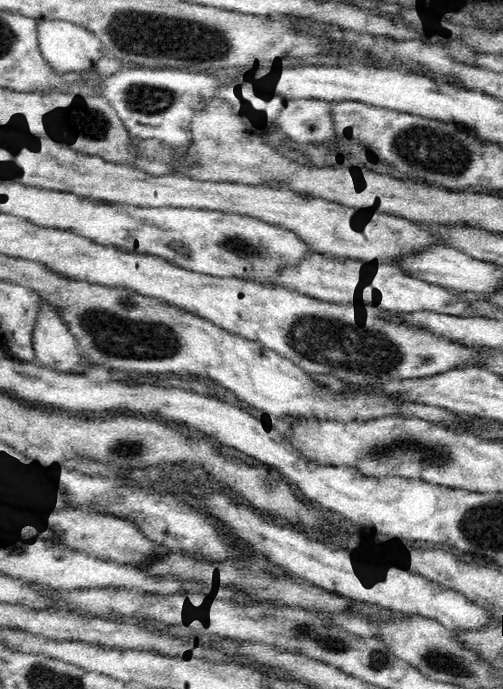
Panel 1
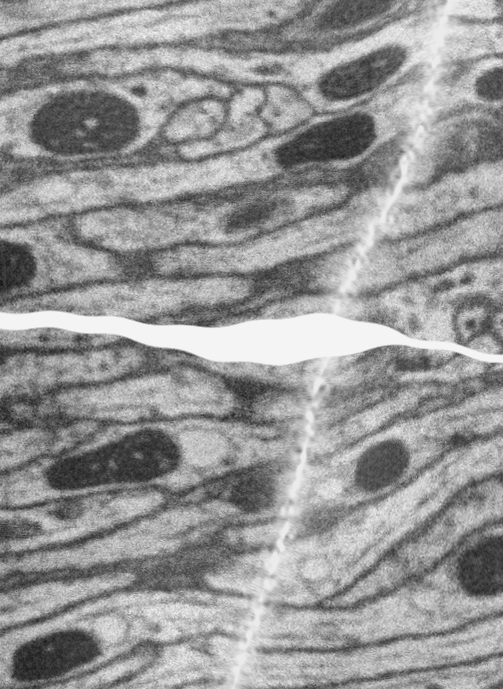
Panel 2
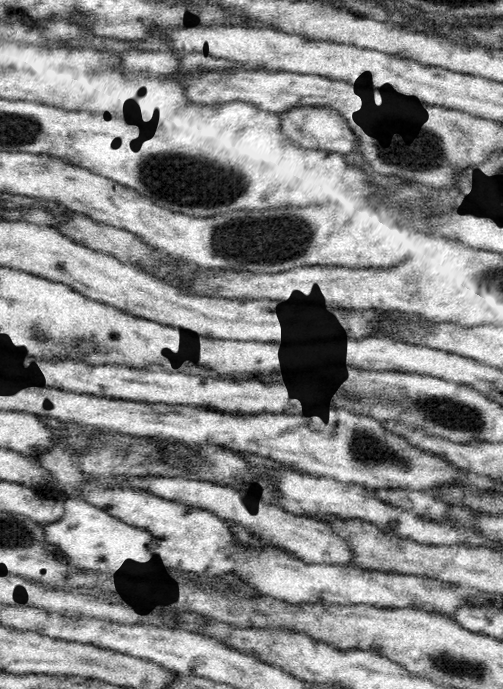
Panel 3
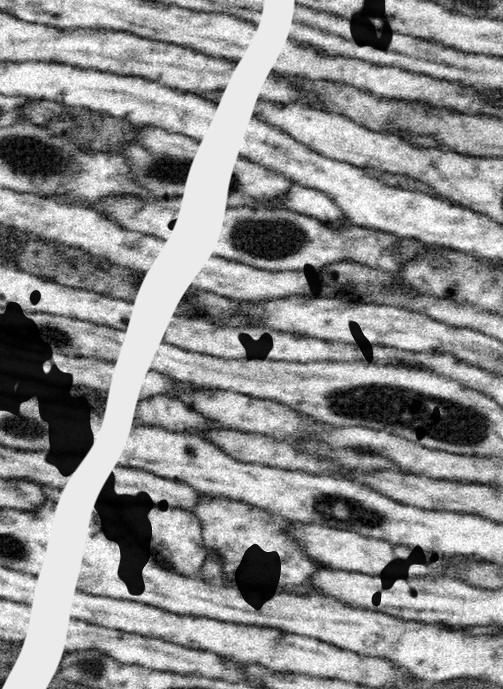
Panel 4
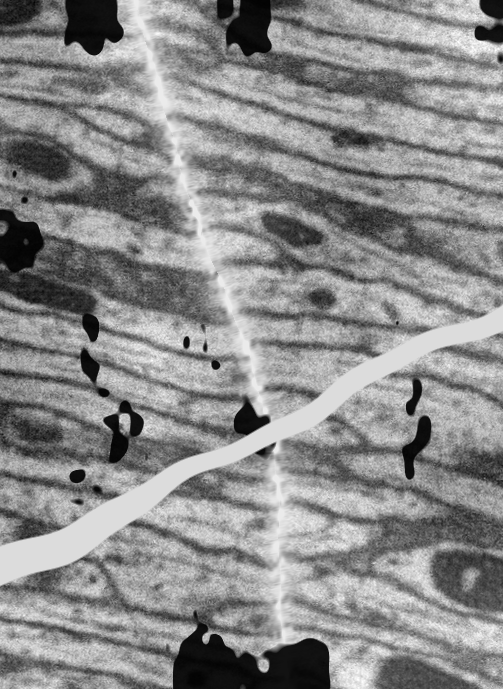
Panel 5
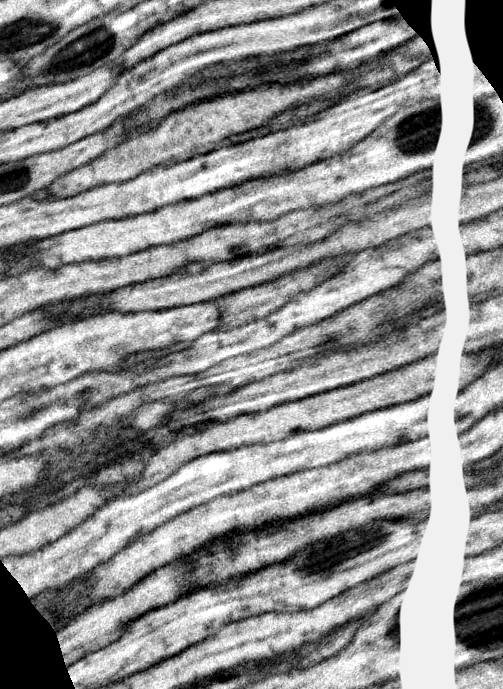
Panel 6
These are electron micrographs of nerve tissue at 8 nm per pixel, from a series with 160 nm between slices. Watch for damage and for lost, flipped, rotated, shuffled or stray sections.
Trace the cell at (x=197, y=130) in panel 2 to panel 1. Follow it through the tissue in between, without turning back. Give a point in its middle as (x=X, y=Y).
(x=309, y=121)

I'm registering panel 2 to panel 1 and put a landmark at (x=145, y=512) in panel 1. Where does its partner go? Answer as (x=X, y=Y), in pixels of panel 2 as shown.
(x=356, y=544)

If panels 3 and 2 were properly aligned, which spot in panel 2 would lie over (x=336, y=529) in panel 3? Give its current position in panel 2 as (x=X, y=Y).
(x=184, y=527)

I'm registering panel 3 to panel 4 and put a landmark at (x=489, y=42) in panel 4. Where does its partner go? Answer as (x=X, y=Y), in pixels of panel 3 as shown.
(x=453, y=23)

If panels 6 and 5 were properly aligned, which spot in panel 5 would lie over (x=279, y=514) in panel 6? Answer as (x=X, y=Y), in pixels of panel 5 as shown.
(x=211, y=538)

